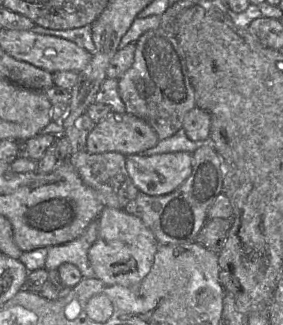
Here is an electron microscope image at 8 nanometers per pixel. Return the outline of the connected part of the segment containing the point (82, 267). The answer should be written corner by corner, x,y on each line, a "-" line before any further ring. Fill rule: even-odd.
99,219
93,220
85,232
73,241
47,248
45,269
57,270
64,263
73,264
78,268
83,278
91,278
94,271
88,259
88,250
97,239

